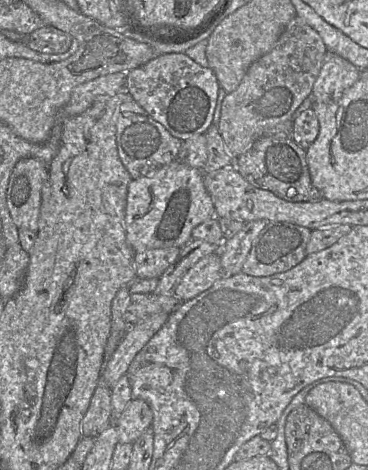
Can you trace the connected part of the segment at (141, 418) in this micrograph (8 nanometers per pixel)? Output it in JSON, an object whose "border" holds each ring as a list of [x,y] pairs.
{"border":[[[133,398],[124,411],[115,416],[118,442],[133,444],[153,422],[153,412],[142,399]]]}

